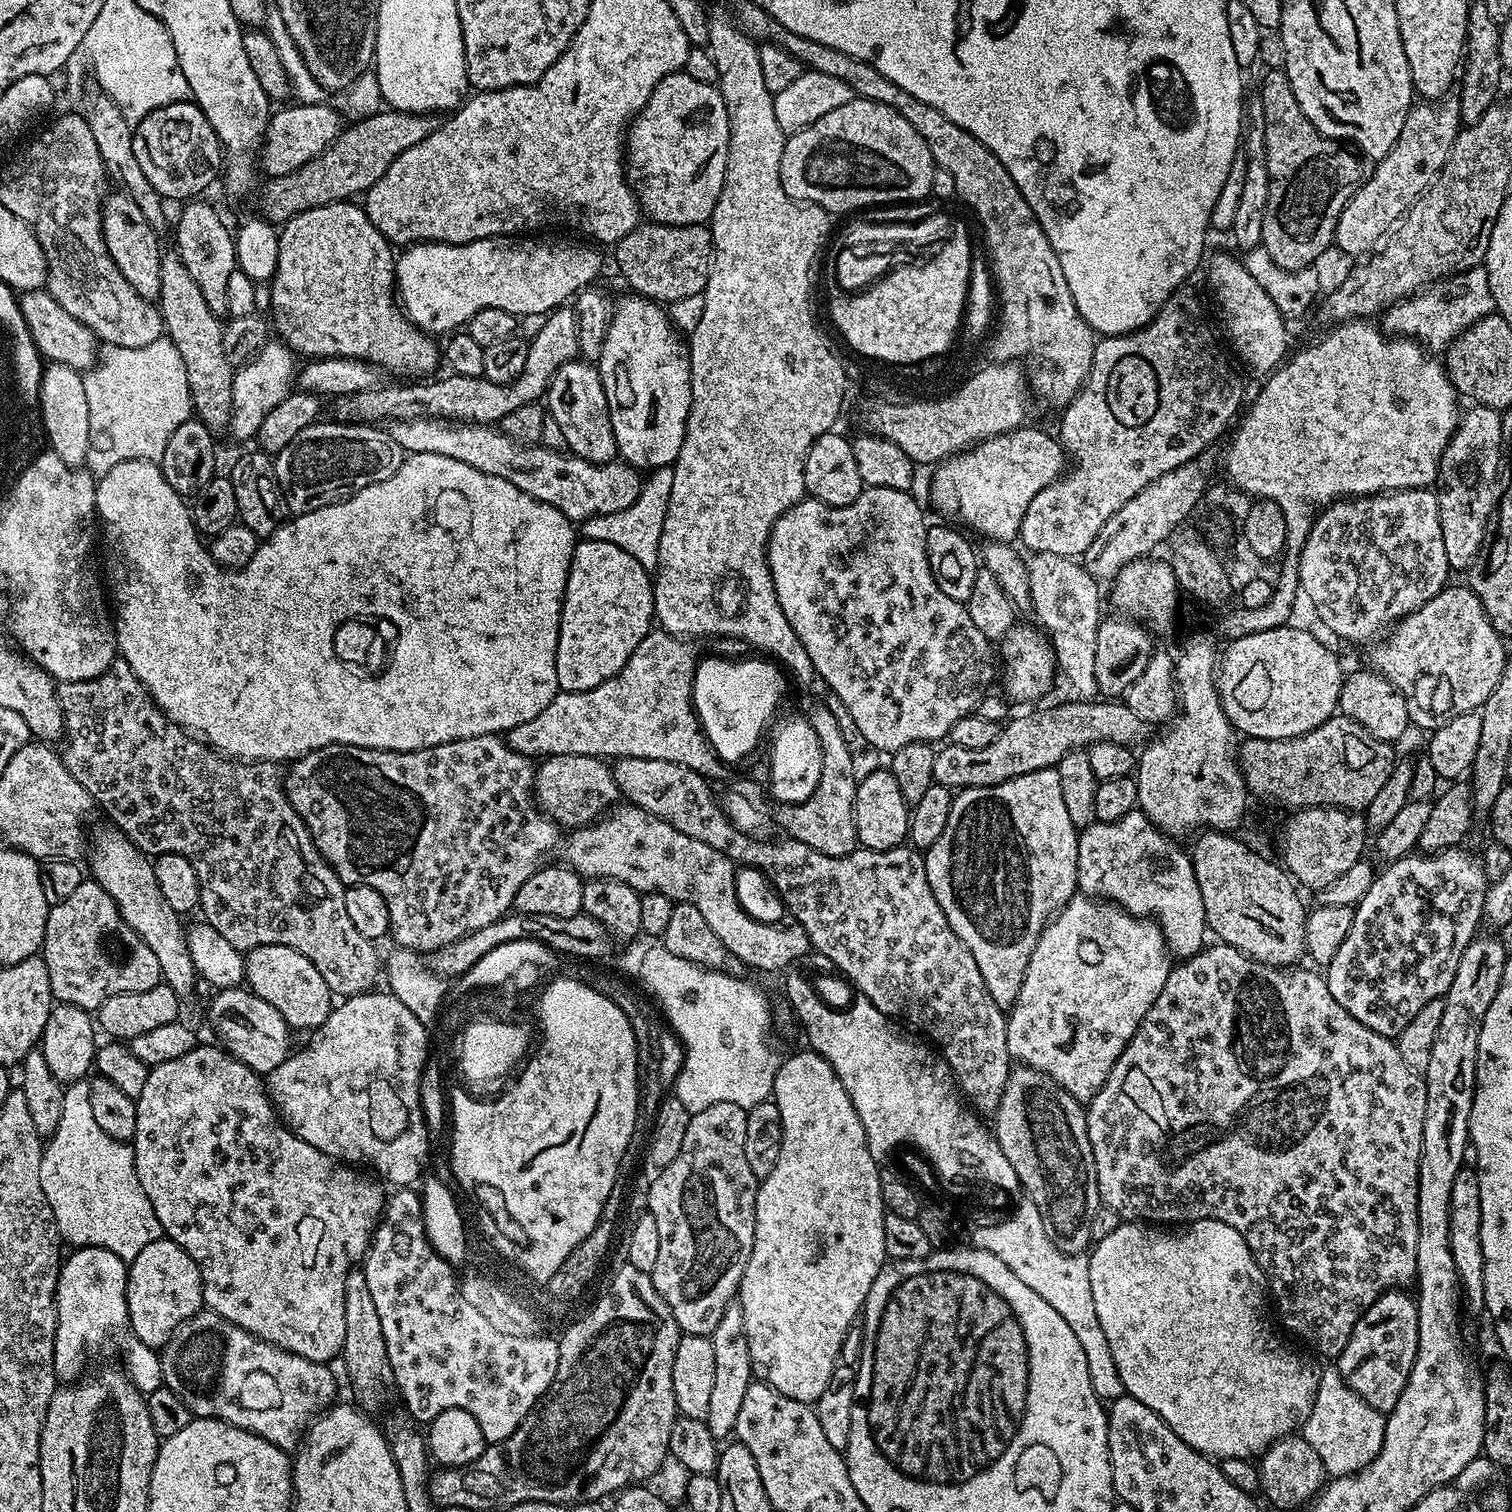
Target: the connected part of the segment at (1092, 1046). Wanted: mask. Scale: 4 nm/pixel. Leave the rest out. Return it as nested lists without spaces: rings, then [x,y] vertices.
[[[1083,894],[1073,896],[1049,920],[1047,926],[1042,930],[1034,950],[1030,954],[1030,962],[1026,966],[1026,978],[1022,978],[1022,986],[1018,990],[1018,998],[1012,1003],[1012,1007],[1007,1013],[1008,1033],[1006,1034],[1006,1042],[1008,1043],[1009,1057],[1013,1061],[1019,1062],[1025,1068],[1033,1068],[1039,1072],[1044,1072],[1050,1078],[1054,1078],[1054,1082],[1058,1082],[1058,1086],[1062,1086],[1062,1090],[1069,1092],[1075,1100],[1081,1102],[1092,1100],[1094,1094],[1098,1094],[1098,1090],[1106,1082],[1106,1078],[1110,1074],[1114,1062],[1118,1062],[1122,1050],[1126,1050],[1130,1038],[1134,1038],[1142,1018],[1146,1018],[1146,1010],[1150,1010],[1150,1006],[1154,1006],[1158,994],[1162,994],[1162,990],[1166,986],[1166,978],[1173,967],[1174,960],[1169,953],[1168,943],[1164,941],[1162,930],[1155,919],[1132,916],[1120,905],[1099,898]]]

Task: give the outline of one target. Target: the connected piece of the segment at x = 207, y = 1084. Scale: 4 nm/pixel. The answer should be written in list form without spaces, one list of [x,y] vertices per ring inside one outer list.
[[[201,1043],[190,1050],[190,1054],[182,1054],[182,1058],[162,1062],[149,1071],[146,1086],[142,1094],[135,1097],[135,1101],[136,1137],[130,1143],[136,1163],[136,1177],[146,1198],[150,1198],[150,1206],[154,1206],[154,1214],[158,1214],[161,1233],[182,1246],[182,1250],[186,1250],[190,1258],[194,1258],[200,1271],[200,1281],[204,1284],[207,1311],[216,1312],[222,1318],[234,1322],[234,1326],[242,1326],[242,1330],[316,1364],[328,1364],[335,1356],[337,1359],[343,1353],[346,1342],[346,1274],[353,1266],[359,1265],[368,1253],[372,1231],[376,1229],[376,1223],[384,1213],[385,1185],[371,1175],[363,1176],[359,1167],[343,1160],[335,1160],[330,1154],[310,1146],[310,1142],[298,1138],[291,1130],[282,1126],[266,1091],[265,1081],[223,1047],[211,1048],[210,1045]]]

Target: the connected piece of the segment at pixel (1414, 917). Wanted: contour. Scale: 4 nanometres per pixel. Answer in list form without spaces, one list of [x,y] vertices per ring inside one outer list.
[[[1457,846],[1431,854],[1409,854],[1403,856],[1401,860],[1391,861],[1385,867],[1388,869],[1384,873],[1381,871],[1375,877],[1373,884],[1366,890],[1365,896],[1355,906],[1354,926],[1350,926],[1350,934],[1346,934],[1346,942],[1342,942],[1342,947],[1338,949],[1338,954],[1334,954],[1332,961],[1327,964],[1326,979],[1330,994],[1334,994],[1334,999],[1338,1002],[1338,1006],[1342,1006],[1342,1010],[1354,1014],[1354,1018],[1358,1018],[1358,1022],[1362,1022],[1362,1026],[1370,1026],[1370,1030],[1374,1030],[1378,1034],[1395,1038],[1400,1035],[1402,1030],[1406,1030],[1406,1026],[1410,1023],[1410,1018],[1414,1018],[1414,1014],[1418,1014],[1418,1010],[1422,1010],[1422,1006],[1426,1006],[1426,1002],[1439,1000],[1450,990],[1450,982],[1454,982],[1454,974],[1458,970],[1458,962],[1462,958],[1468,943],[1476,939],[1478,935],[1476,927],[1481,927],[1484,903],[1486,902],[1490,883],[1484,873],[1483,863],[1477,857],[1475,860],[1470,853],[1463,852],[1464,850],[1463,847]]]

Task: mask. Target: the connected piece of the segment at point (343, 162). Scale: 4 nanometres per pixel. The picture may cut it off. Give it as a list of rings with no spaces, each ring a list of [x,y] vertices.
[[[383,110],[343,129],[336,141],[322,154],[318,154],[306,166],[290,170],[290,174],[273,176],[263,181],[260,192],[259,215],[273,226],[282,226],[290,218],[311,208],[351,201],[370,190],[386,170],[390,162],[398,158],[410,146],[418,146],[430,134],[434,134],[437,117],[423,112],[398,112]]]

